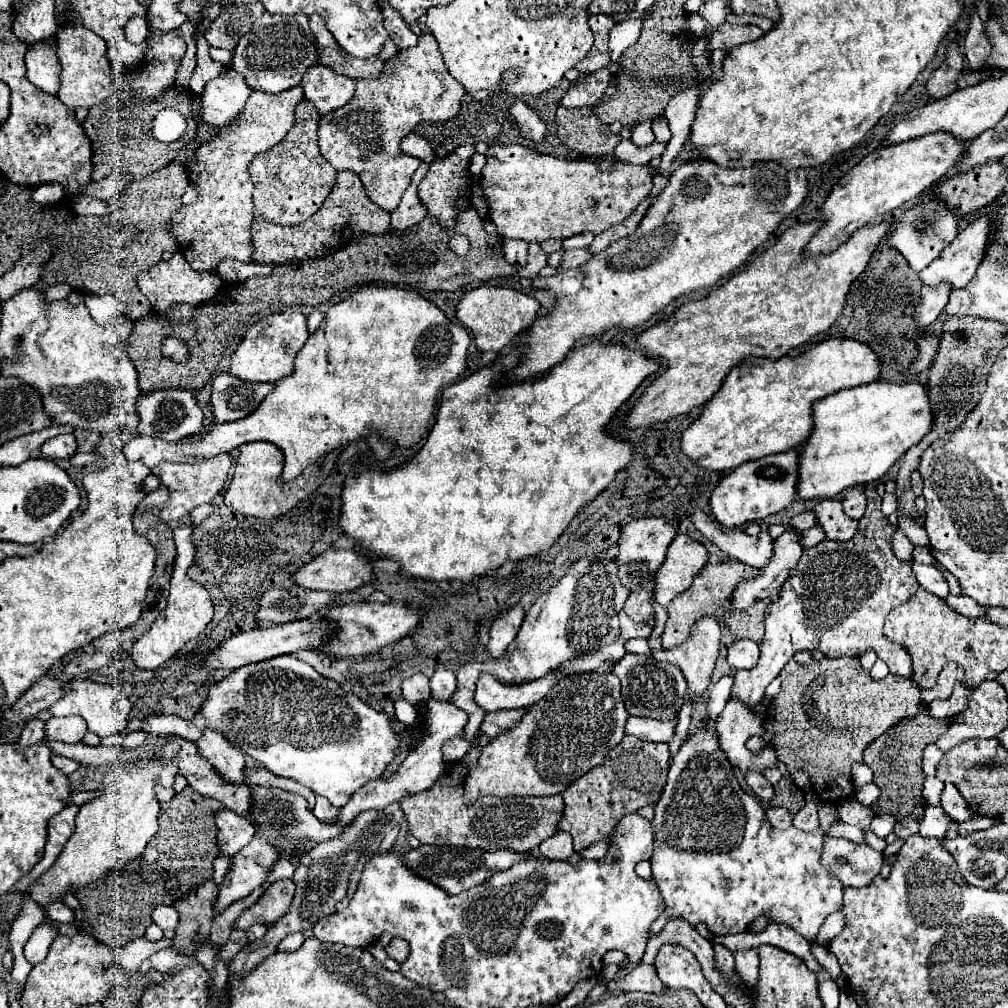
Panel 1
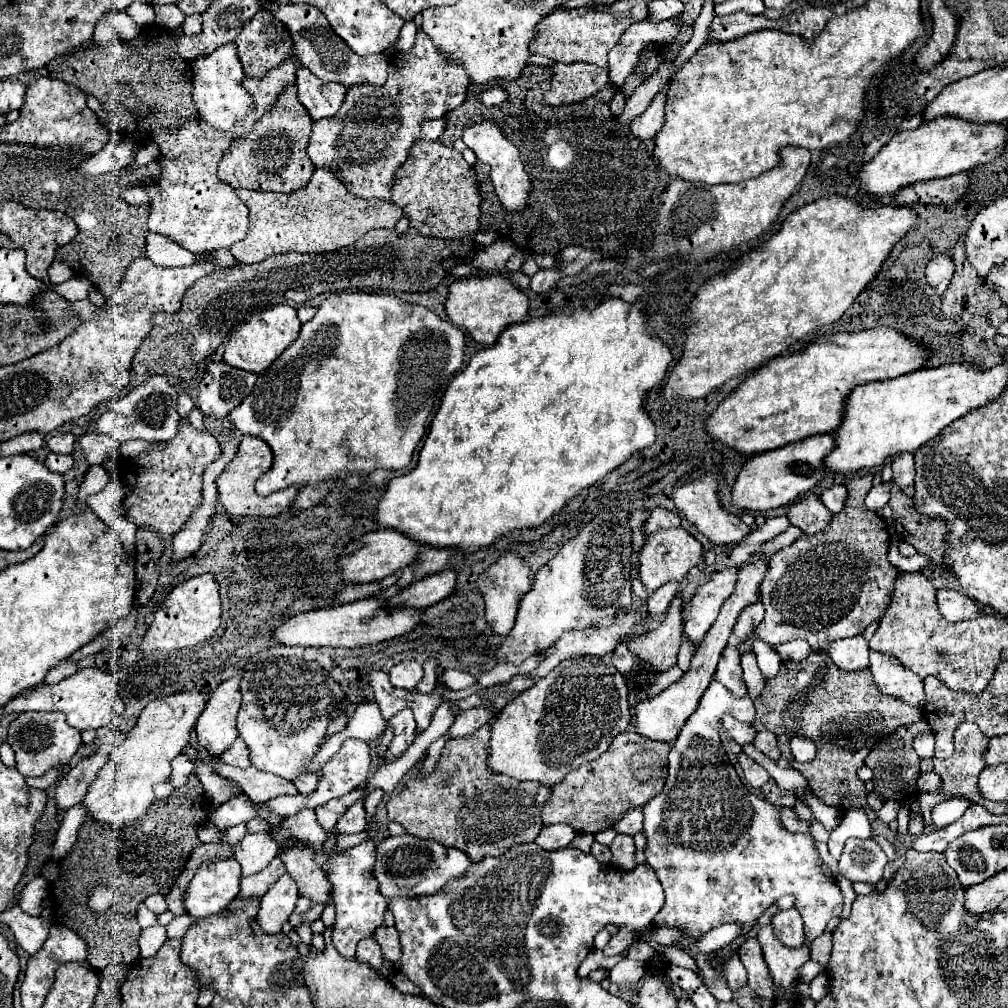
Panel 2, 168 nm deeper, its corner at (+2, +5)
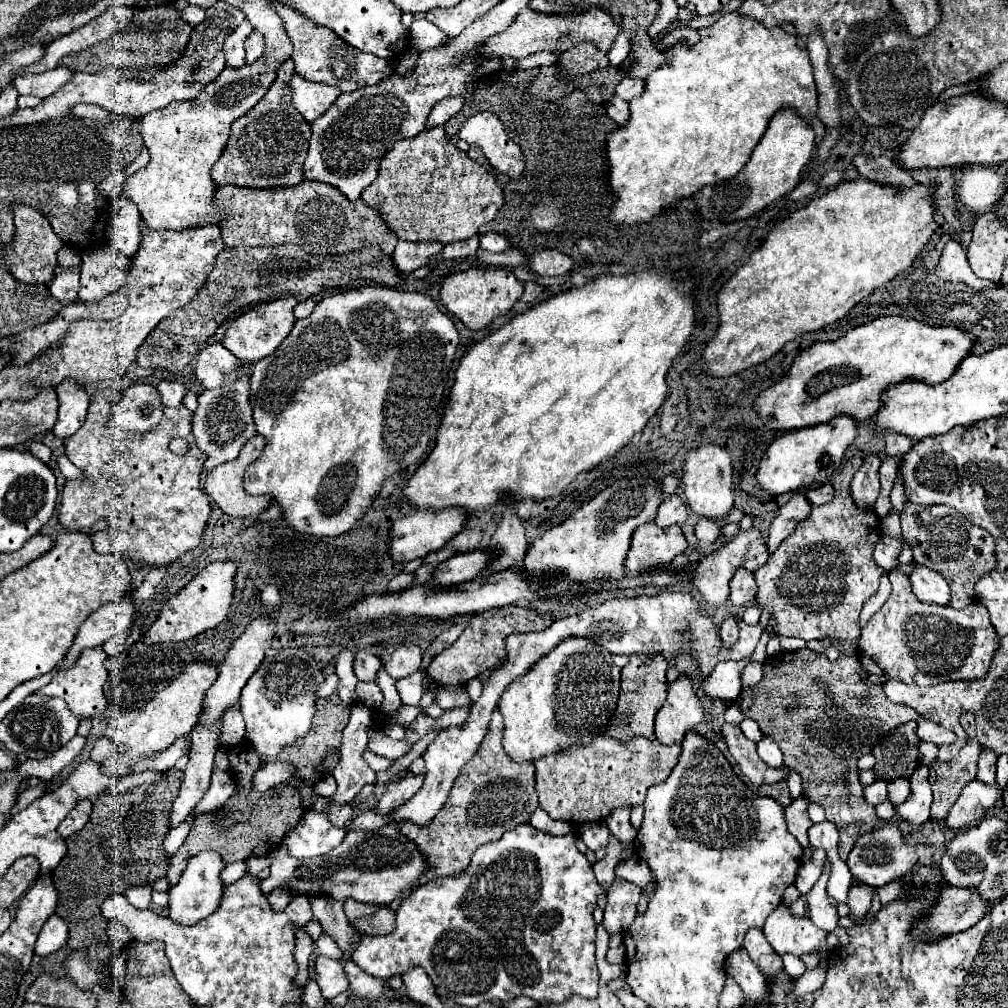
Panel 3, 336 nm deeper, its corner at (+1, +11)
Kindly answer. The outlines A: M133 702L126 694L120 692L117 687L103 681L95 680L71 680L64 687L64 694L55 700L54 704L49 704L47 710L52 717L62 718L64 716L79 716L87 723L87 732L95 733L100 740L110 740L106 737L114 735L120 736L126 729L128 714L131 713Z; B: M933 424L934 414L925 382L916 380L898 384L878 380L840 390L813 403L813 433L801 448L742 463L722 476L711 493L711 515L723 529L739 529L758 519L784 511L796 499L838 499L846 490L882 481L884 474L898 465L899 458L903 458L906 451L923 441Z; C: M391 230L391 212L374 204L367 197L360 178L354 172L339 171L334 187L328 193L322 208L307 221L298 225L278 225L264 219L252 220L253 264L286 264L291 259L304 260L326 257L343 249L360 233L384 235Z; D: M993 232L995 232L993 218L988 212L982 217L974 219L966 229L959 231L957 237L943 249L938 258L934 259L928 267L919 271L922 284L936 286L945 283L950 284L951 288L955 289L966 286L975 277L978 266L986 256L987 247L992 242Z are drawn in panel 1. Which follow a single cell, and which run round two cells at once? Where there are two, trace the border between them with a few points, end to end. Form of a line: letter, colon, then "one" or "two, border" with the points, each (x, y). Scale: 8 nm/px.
A: one
B: two, border (798, 449), (798, 474), (797, 498)
C: one
D: one

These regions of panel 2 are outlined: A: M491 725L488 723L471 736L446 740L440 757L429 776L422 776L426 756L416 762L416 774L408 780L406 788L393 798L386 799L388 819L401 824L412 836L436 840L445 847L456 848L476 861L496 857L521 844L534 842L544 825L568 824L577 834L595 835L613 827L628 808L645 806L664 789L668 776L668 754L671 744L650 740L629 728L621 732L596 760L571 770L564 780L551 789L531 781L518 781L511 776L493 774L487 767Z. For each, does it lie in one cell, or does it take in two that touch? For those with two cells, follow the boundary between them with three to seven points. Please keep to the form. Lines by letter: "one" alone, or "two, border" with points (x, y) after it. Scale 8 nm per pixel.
A: two, border (550, 789), (550, 795), (545, 801), (540, 814), (541, 820), (545, 824)

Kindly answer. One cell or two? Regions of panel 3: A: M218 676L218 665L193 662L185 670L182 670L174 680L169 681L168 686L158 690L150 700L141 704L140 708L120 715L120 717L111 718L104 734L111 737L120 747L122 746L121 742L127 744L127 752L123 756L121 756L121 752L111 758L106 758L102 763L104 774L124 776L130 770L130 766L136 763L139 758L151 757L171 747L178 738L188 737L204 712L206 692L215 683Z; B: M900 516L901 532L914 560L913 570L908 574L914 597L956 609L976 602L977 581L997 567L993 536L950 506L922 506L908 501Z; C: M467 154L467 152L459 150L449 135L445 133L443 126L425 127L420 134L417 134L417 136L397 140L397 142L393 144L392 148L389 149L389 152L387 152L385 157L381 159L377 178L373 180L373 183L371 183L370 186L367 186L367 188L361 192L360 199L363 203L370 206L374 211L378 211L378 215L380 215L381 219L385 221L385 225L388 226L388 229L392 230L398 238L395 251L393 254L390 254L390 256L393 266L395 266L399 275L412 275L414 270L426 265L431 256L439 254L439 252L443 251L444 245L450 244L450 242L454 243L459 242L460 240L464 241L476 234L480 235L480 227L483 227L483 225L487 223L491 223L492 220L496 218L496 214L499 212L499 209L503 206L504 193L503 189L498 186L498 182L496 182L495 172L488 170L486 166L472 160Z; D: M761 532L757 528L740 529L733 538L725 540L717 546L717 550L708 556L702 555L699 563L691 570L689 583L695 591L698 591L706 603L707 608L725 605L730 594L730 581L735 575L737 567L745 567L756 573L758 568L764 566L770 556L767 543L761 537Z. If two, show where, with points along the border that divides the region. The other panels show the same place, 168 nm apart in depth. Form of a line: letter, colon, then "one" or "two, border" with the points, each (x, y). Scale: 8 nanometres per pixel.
A: one
B: two, border (914, 563), (922, 563), (934, 569), (942, 576), (949, 588), (948, 604)
C: two, border (398, 240), (440, 242), (443, 245)
D: one

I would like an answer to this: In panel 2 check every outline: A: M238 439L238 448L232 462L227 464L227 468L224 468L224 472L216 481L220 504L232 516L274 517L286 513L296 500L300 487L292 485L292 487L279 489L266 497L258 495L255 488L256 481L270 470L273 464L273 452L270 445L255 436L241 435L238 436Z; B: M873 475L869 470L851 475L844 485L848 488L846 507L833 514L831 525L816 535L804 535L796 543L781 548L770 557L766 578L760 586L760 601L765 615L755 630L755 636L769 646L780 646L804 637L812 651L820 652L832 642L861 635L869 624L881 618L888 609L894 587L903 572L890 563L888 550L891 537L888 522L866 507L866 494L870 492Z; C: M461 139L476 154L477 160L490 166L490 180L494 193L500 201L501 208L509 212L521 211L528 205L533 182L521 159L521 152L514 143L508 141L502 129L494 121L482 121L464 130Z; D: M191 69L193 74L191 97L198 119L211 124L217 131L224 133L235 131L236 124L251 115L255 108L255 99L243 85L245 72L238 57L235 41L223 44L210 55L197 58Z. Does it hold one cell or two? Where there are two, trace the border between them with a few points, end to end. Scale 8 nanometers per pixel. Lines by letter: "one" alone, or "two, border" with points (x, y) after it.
A: one
B: one
C: one
D: one

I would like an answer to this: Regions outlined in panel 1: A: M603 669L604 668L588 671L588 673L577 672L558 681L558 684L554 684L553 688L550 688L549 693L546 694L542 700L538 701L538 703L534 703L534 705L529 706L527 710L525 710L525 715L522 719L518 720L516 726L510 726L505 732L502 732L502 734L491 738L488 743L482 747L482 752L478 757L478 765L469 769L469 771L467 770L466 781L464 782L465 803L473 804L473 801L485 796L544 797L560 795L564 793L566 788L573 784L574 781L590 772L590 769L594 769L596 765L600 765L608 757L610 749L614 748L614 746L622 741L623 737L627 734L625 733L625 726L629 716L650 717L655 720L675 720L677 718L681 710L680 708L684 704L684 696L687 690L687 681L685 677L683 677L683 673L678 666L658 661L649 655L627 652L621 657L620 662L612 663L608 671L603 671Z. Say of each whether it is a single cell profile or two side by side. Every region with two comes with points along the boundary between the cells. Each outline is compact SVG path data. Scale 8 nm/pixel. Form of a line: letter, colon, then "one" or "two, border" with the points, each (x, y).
A: two, border (612, 668), (620, 682), (621, 699), (629, 715)

